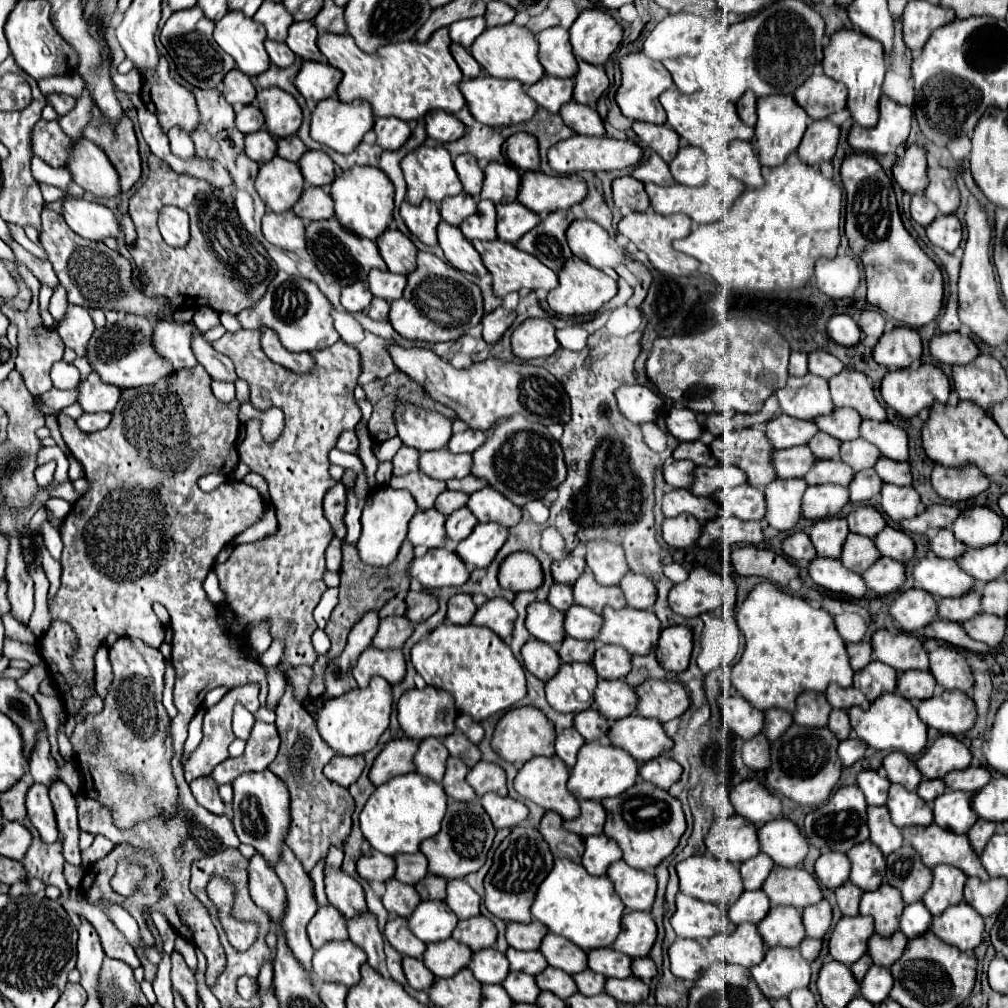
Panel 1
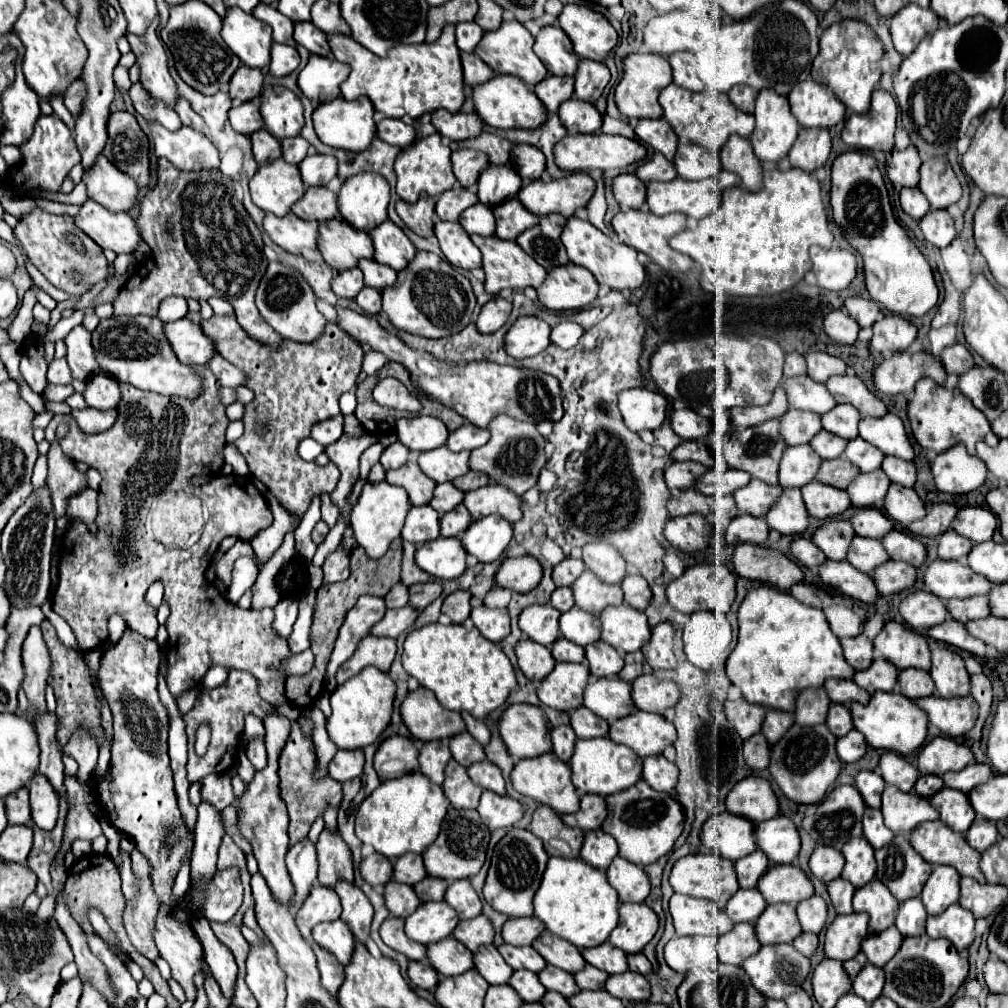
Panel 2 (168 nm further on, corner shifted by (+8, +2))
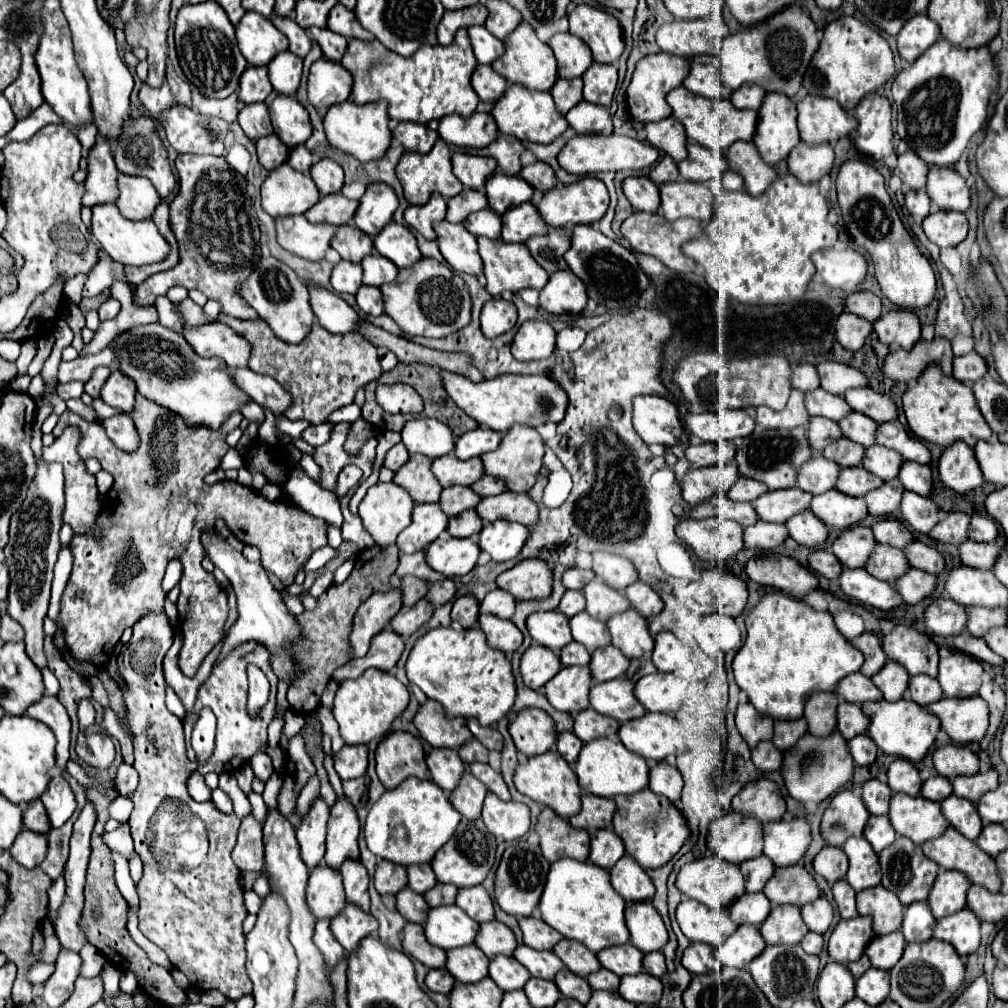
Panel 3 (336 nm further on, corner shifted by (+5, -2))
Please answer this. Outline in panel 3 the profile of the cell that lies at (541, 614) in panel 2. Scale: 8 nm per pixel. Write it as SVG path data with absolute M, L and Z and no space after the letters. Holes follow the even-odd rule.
M538 611L526 619L526 627L532 641L552 651L560 651L572 641L568 617L560 611Z

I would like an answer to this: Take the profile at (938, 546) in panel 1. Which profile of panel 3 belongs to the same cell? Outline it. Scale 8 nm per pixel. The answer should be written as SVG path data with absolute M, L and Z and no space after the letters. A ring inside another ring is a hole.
M964 541L960 545L960 561L962 565L976 567L976 569L992 569L994 557L998 557L1000 547L996 543L974 543Z

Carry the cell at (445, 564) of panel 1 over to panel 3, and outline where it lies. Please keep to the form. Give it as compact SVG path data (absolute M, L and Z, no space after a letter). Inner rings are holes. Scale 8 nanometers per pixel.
M438 537L426 549L426 563L444 577L462 577L474 569L480 549L472 539Z

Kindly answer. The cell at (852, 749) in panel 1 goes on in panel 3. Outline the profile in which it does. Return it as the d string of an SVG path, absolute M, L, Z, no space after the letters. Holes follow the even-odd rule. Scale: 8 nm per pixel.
M864 733L854 737L854 739L850 739L848 749L850 749L850 755L852 755L856 765L870 765L876 759L876 745Z

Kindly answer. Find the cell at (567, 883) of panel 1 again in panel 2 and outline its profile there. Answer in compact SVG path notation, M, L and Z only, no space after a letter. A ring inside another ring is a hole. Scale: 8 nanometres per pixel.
M549 857L547 871L543 873L541 887L535 893L533 905L535 917L541 919L551 933L573 943L577 949L605 943L619 919L619 899L615 889L611 889L605 871L591 867L581 859Z

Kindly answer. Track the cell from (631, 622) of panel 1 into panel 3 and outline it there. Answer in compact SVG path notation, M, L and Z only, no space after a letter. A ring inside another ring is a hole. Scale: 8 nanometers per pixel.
M634 609L610 617L608 629L612 633L612 645L618 647L628 659L652 653L654 639L648 631L648 621Z

